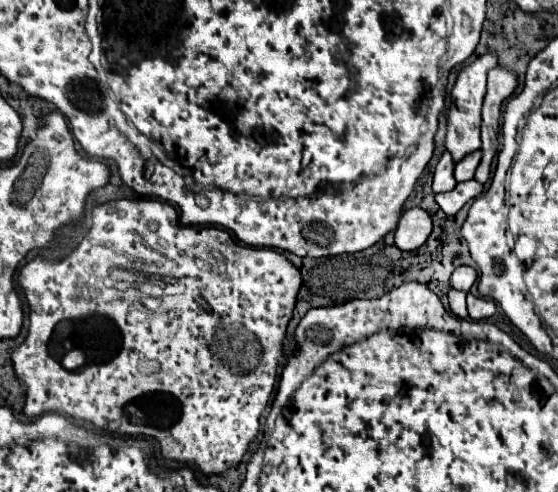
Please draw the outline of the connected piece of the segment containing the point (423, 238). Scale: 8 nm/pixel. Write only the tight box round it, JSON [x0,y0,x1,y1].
[395,208,433,250]

